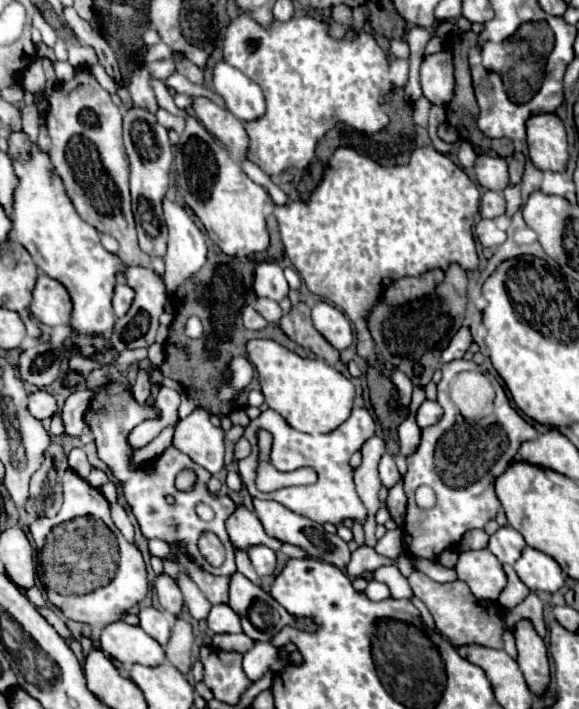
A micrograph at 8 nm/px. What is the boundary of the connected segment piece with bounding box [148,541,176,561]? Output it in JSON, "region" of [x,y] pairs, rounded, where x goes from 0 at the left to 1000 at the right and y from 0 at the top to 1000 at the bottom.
{"region":[[[256,763],[256,769],[259,769],[259,777],[263,777],[263,783],[269,783],[269,786],[276,786],[276,788],[290,786],[290,788],[304,791],[304,786],[294,780],[294,774],[290,774],[290,769],[287,769],[283,763]]]}

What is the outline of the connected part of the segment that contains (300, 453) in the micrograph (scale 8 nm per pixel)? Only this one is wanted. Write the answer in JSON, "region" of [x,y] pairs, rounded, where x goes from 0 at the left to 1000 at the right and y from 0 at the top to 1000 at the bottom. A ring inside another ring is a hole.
{"region":[[[611,574],[604,588],[573,611],[563,614],[528,614],[518,611],[511,605],[504,605],[477,580],[459,577],[456,583],[449,583],[446,591],[435,591],[428,597],[428,602],[421,605],[421,616],[432,622],[435,628],[435,639],[418,647],[411,653],[411,664],[415,664],[415,676],[418,681],[428,687],[432,698],[442,704],[477,704],[480,709],[487,709],[491,715],[497,715],[501,721],[525,726],[539,735],[556,735],[556,738],[573,738],[573,740],[587,740],[594,732],[611,732],[611,735],[629,735],[632,732],[632,715],[625,712],[611,678],[608,678],[608,659],[604,659],[604,642],[611,636],[618,636],[625,630],[625,625],[632,619],[639,619],[646,614],[646,591],[639,588],[639,583],[625,574]],[[456,602],[470,611],[473,625],[470,625],[470,656],[480,664],[508,664],[515,659],[539,659],[549,667],[549,678],[542,684],[532,687],[494,687],[494,690],[480,690],[473,695],[449,695],[439,684],[439,667],[442,667],[442,608]]]}

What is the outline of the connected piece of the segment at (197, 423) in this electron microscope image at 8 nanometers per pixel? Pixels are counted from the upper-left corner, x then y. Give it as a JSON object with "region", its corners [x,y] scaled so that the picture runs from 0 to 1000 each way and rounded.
{"region":[[[335,577],[301,599],[297,628],[363,667],[387,659],[387,608],[363,597],[363,583]]]}

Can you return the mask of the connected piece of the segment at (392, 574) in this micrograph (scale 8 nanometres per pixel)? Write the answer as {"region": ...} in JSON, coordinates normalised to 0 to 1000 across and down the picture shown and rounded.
{"region":[[[646,805],[646,817],[656,822],[667,822],[674,828],[674,836],[680,845],[712,842],[712,831],[708,831],[701,814],[691,811],[691,805]]]}

